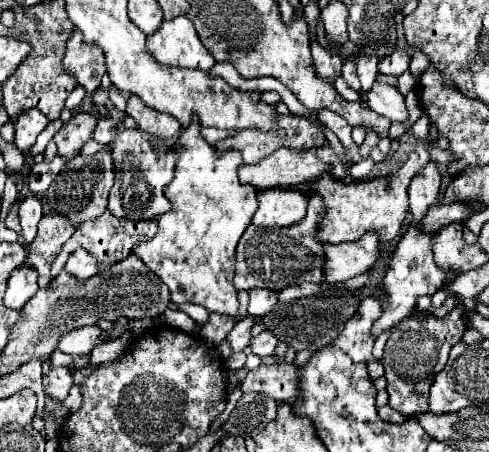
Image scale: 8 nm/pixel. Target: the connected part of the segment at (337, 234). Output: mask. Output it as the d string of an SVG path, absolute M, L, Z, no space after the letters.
M418 143L416 151L410 153L408 161L404 161L394 175L364 181L338 181L330 173L322 175L316 183L312 183L312 191L322 193L326 201L326 217L322 219L316 237L324 243L342 243L358 241L366 231L378 231L382 243L396 239L400 235L400 225L408 215L408 183L428 165L428 161L428 147Z

